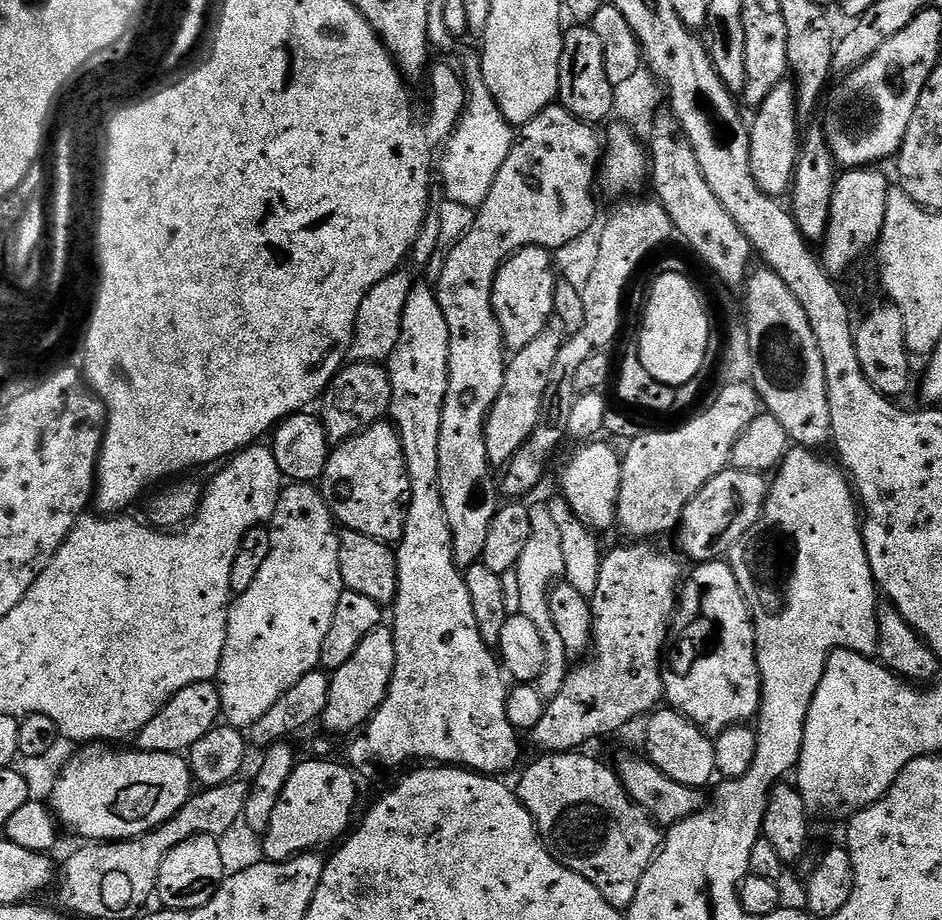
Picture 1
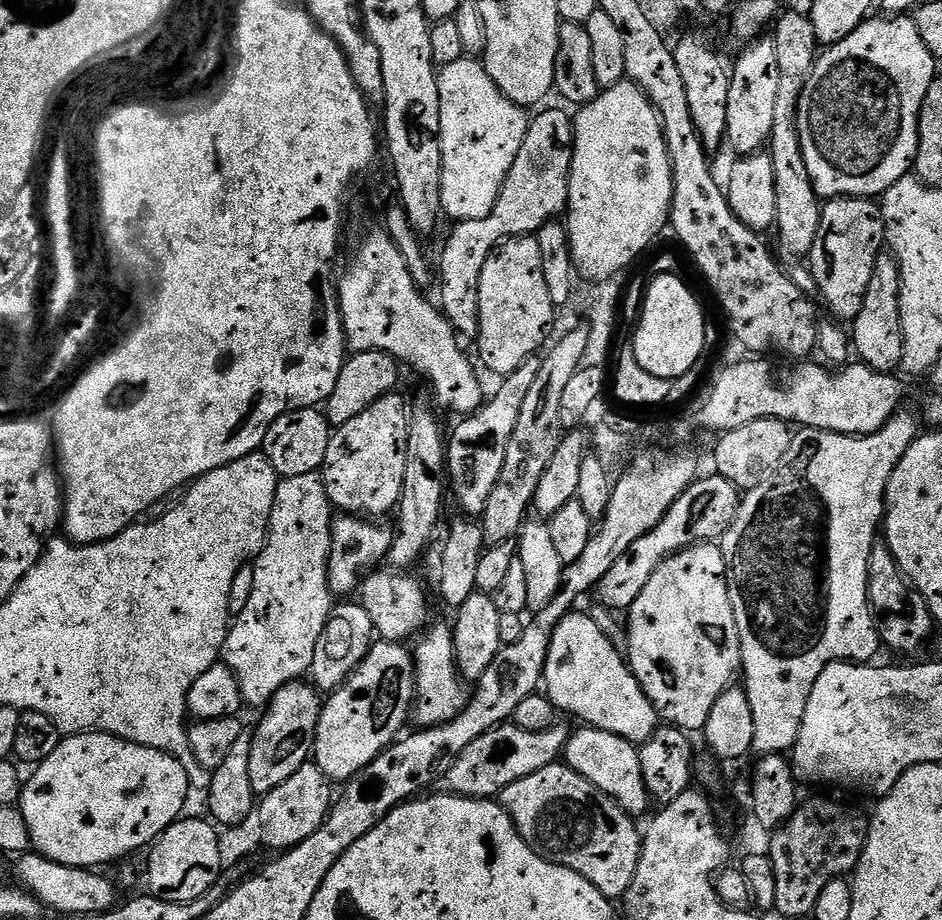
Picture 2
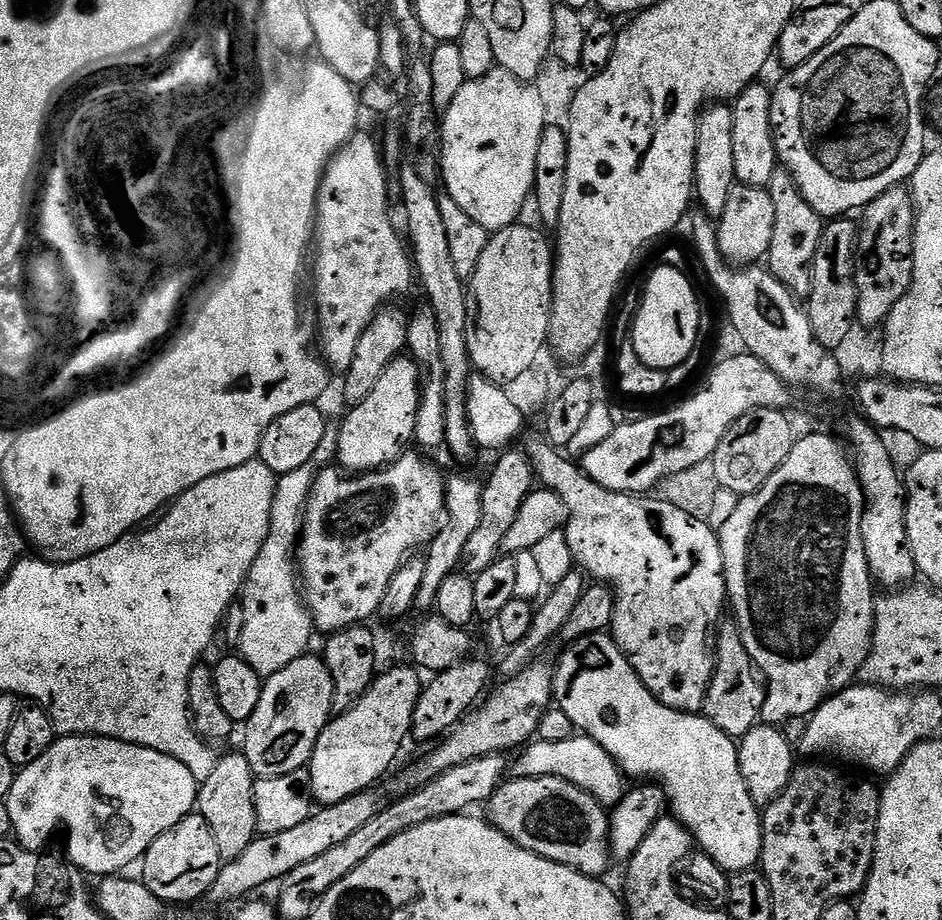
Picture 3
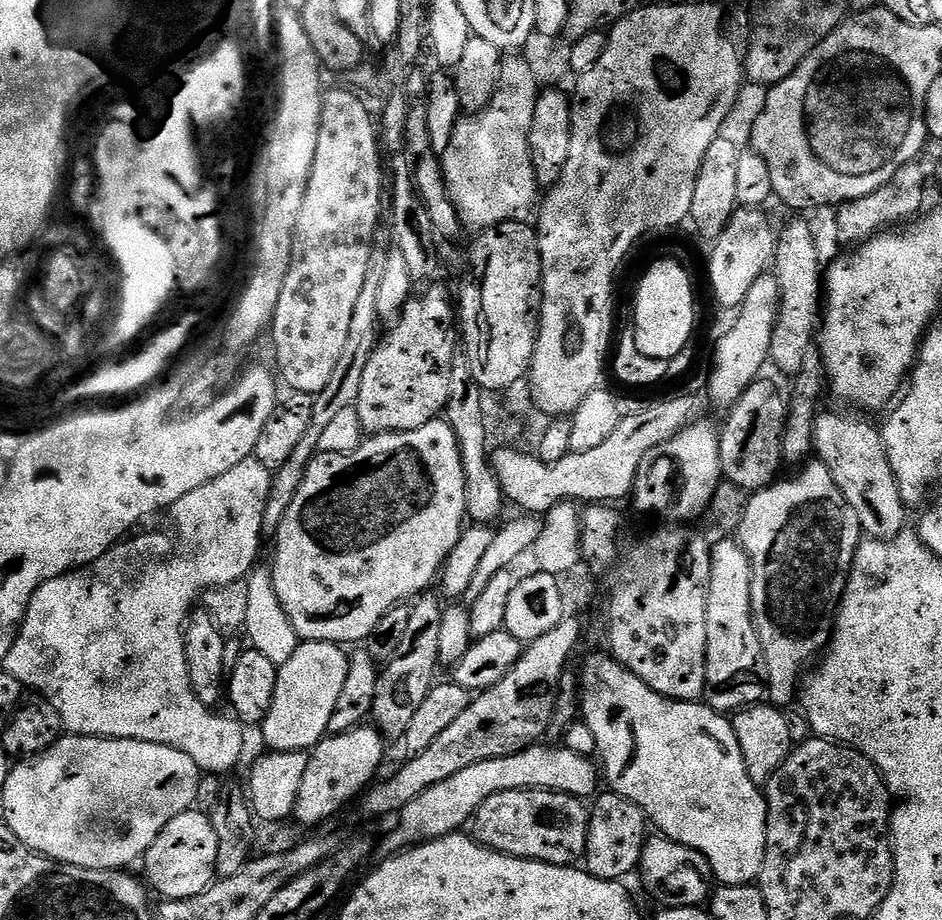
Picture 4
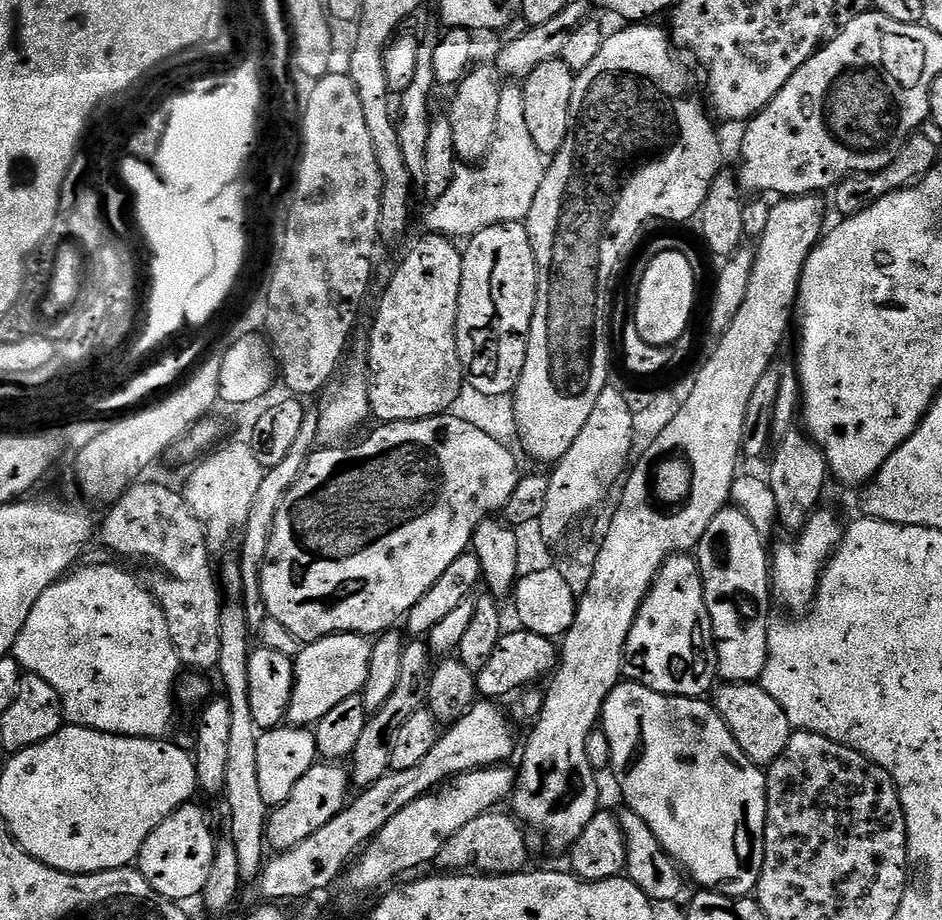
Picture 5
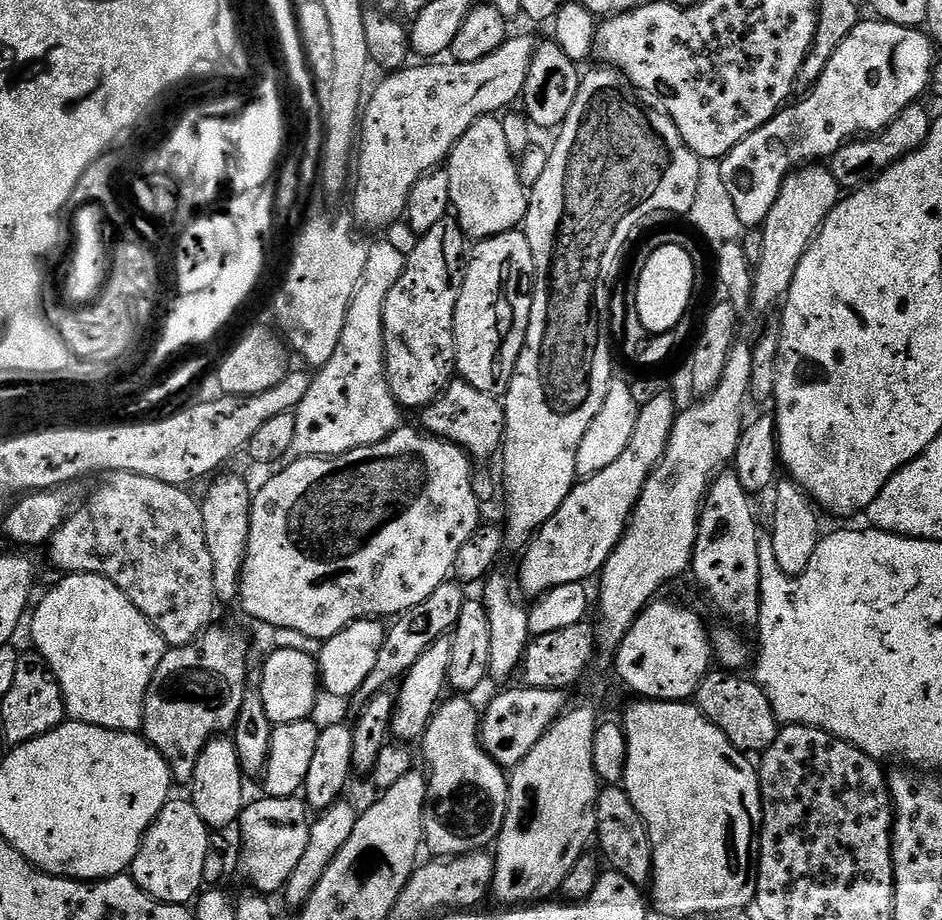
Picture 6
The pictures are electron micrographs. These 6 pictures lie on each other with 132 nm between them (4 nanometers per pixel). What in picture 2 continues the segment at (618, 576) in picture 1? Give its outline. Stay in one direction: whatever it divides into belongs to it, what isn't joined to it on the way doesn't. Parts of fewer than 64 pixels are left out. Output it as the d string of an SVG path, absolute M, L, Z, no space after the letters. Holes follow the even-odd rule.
M563 722L535 732L522 730L514 723L500 724L494 730L482 734L482 738L474 738L462 754L458 754L458 762L446 770L446 774L438 781L441 793L454 796L469 796L472 800L491 800L510 786L510 782L518 782L518 778L530 778L530 774L538 774L546 766L557 763L563 757L564 748L568 744L570 728Z

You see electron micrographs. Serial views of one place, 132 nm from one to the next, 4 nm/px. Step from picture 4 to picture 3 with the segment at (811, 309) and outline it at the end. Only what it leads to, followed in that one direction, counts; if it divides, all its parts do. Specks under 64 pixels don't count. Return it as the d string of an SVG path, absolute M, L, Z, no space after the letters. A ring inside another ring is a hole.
M783 166L776 167L774 178L770 178L767 189L774 202L774 238L770 238L766 267L774 274L774 278L778 278L778 282L792 291L793 296L806 298L810 294L811 264L823 236L825 217L820 216L814 206L806 202L806 198L802 198L798 182L794 182L788 169Z

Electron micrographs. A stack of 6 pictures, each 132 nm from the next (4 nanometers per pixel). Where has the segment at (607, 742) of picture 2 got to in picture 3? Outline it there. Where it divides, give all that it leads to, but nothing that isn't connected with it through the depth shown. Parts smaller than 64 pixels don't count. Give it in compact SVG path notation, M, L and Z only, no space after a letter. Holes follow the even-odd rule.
M574 734L566 738L566 742L546 742L536 738L520 754L521 756L514 760L516 776L526 778L553 776L566 782L574 782L574 786L586 790L586 794L593 796L605 809L611 810L626 791L626 777L616 759L606 754L606 750L602 750L602 746L598 746L598 742L594 742L594 738L589 736Z

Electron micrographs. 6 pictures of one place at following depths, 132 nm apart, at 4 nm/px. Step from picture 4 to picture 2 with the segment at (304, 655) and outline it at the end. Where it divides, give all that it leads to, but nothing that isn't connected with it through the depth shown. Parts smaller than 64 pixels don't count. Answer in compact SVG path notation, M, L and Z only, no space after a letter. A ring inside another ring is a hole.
M308 682L287 684L278 690L278 694L274 694L272 701L263 709L264 717L261 718L260 725L252 732L250 786L254 791L263 794L282 786L290 774L309 763L313 755L312 743L316 741L321 707L321 693Z

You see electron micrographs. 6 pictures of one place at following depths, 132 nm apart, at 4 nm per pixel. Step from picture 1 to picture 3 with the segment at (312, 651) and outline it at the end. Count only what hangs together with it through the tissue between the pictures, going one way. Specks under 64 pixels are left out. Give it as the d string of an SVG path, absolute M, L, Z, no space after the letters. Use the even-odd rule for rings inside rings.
M330 426L318 445L317 450L298 470L282 474L274 490L274 506L270 506L270 530L254 566L242 589L242 603L245 608L246 622L243 623L238 655L262 678L273 676L282 666L290 666L294 658L309 651L308 643L312 640L314 625L312 614L308 610L302 595L302 581L298 571L298 545L300 530L304 527L304 507L312 493L316 475L329 467L336 458L339 429Z

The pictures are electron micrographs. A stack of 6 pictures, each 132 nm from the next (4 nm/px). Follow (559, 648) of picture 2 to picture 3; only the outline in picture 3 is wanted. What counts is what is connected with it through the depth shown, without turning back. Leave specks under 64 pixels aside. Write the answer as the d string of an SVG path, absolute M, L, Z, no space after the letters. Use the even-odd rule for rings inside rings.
M590 632L587 636L580 636L577 640L571 641L567 647L568 649L561 654L560 661L555 661L552 690L555 703L570 717L573 729L579 730L585 736L594 738L594 742L598 742L598 746L602 746L602 750L606 750L606 754L610 754L616 759L625 777L640 776L636 778L647 778L649 781L659 784L664 790L665 797L670 801L671 811L672 808L676 811L673 812L675 819L681 820L688 827L688 831L691 832L693 841L698 845L699 851L704 852L710 858L714 858L714 862L718 862L718 866L725 872L735 874L755 869L759 865L760 851L762 850L762 834L764 833L762 812L761 809L756 807L754 798L750 798L750 790L742 778L742 770L738 766L738 754L736 753L737 741L726 735L722 730L718 730L718 726L714 726L714 722L710 722L707 716L694 712L679 712L663 704L642 682L642 678L638 678L638 674L625 658L624 651L616 645L611 635L604 632Z

